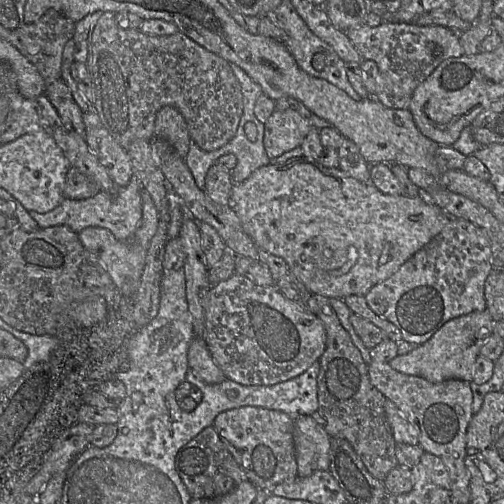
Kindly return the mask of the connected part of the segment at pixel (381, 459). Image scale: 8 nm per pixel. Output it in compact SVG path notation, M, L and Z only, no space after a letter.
M310 294L306 303L310 312L316 315L324 324L326 331L326 348L319 359L320 370L317 376L318 412L325 418L324 429L331 438L344 438L352 445L368 472L383 482L387 474L398 465L395 455L395 441L385 413L386 397L370 382L368 366L360 351L355 347L349 333L343 328L335 311L329 303L329 298Z

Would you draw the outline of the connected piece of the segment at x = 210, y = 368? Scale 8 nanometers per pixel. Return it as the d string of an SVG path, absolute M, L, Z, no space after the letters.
M194 336L188 348L187 361L189 369L208 384L220 383L226 379L214 362L204 338Z

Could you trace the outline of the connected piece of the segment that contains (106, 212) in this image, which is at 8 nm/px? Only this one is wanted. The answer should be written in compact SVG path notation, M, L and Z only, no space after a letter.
M132 168L131 180L125 187L118 188L116 194L98 191L94 196L83 200L63 199L47 213L29 211L29 214L39 228L65 225L79 233L88 227L100 227L110 231L117 240L126 240L135 232L142 218L142 189L142 184L133 175Z

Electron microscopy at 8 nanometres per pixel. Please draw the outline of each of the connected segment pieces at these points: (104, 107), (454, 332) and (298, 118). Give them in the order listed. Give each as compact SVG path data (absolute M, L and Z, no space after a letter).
M103 12L87 42L89 51L85 64L94 94L91 107L104 128L125 150L136 140L153 138L156 115L165 106L180 112L190 141L204 151L218 150L235 136L243 114L243 96L230 64L184 33L178 31L169 36L151 36L138 29L121 29L115 22L114 13Z
M487 310L451 319L424 344L407 354L398 354L389 361L389 364L396 371L419 376L433 383L447 379L459 379L471 383L480 349L493 334L494 328L495 322Z
M292 109L275 110L264 123L263 145L268 158L272 161L300 147L311 128L310 115Z

